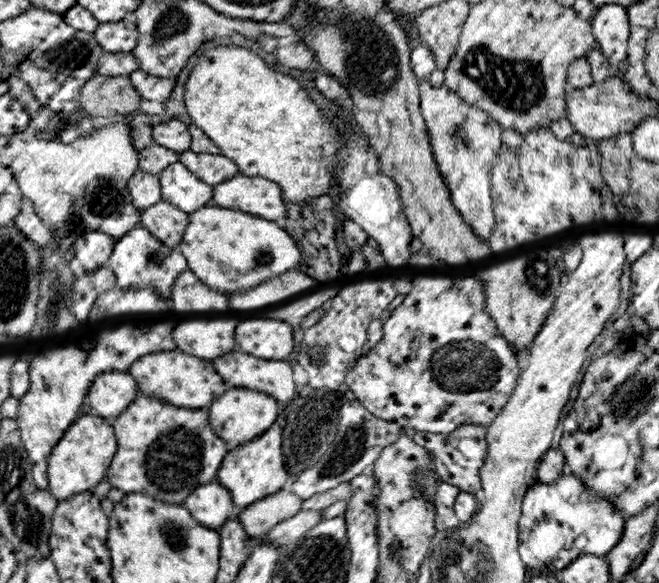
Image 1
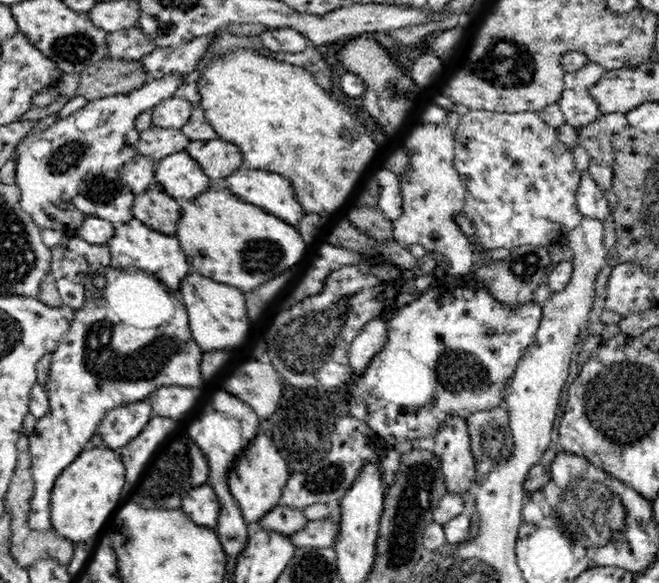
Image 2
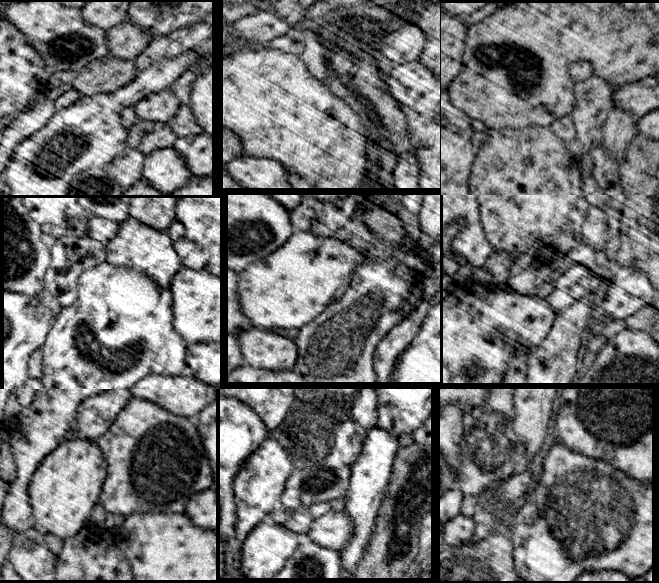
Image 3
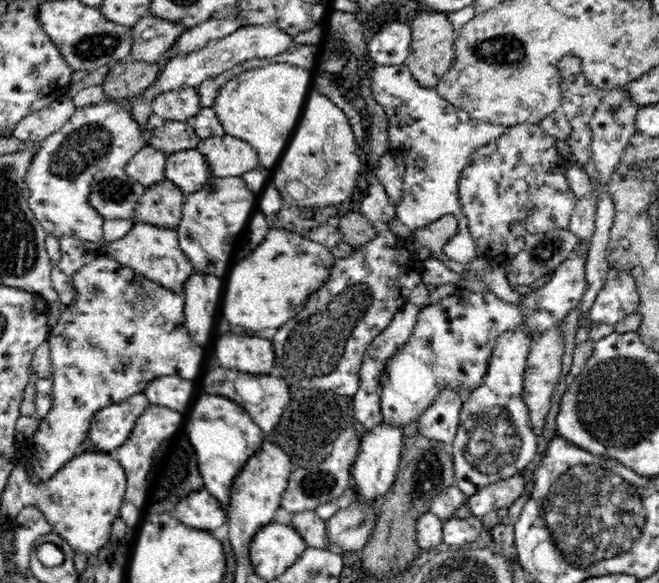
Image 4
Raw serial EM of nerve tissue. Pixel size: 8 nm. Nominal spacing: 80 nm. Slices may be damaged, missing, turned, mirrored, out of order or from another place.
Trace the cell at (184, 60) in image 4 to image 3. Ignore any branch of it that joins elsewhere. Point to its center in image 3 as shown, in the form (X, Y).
(90, 135)

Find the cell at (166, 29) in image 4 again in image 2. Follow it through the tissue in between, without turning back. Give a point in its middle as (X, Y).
(134, 44)

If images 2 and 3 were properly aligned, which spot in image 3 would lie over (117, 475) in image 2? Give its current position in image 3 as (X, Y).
(100, 462)

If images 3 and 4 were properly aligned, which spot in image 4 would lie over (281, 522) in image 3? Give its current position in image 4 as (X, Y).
(283, 526)

